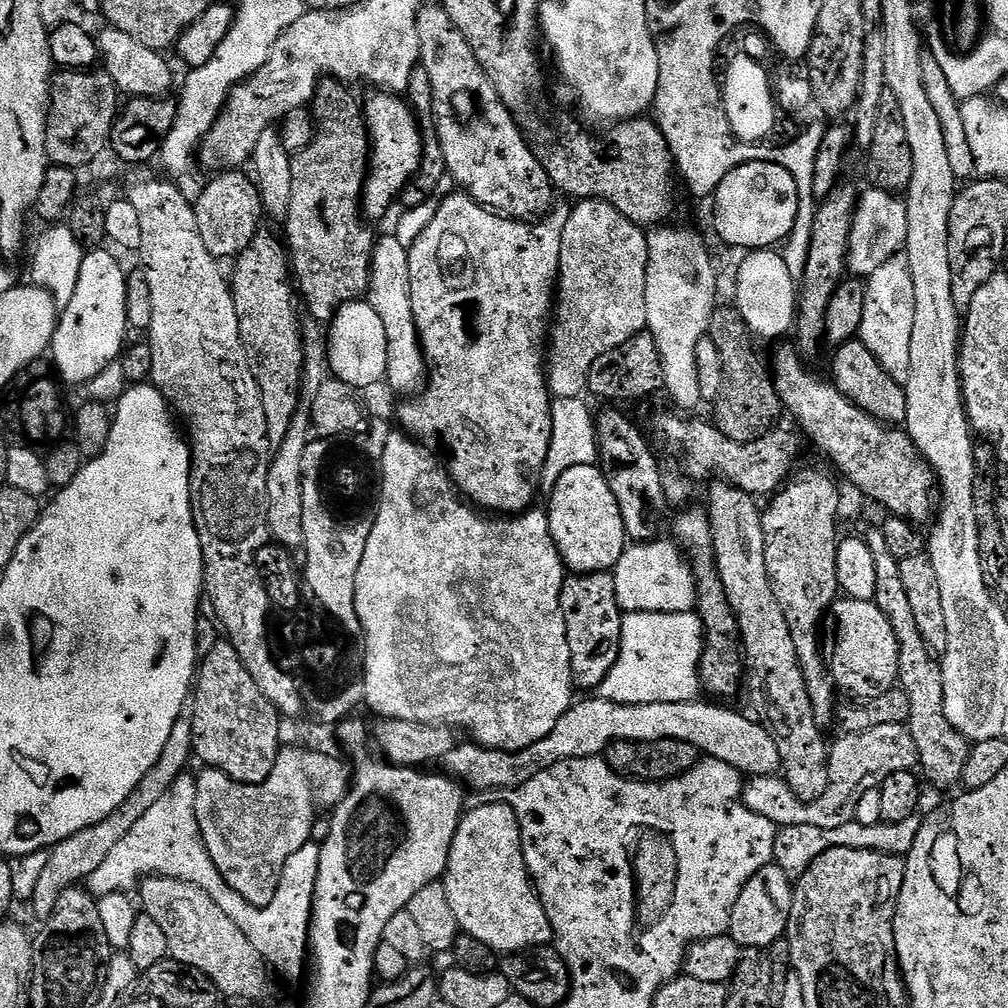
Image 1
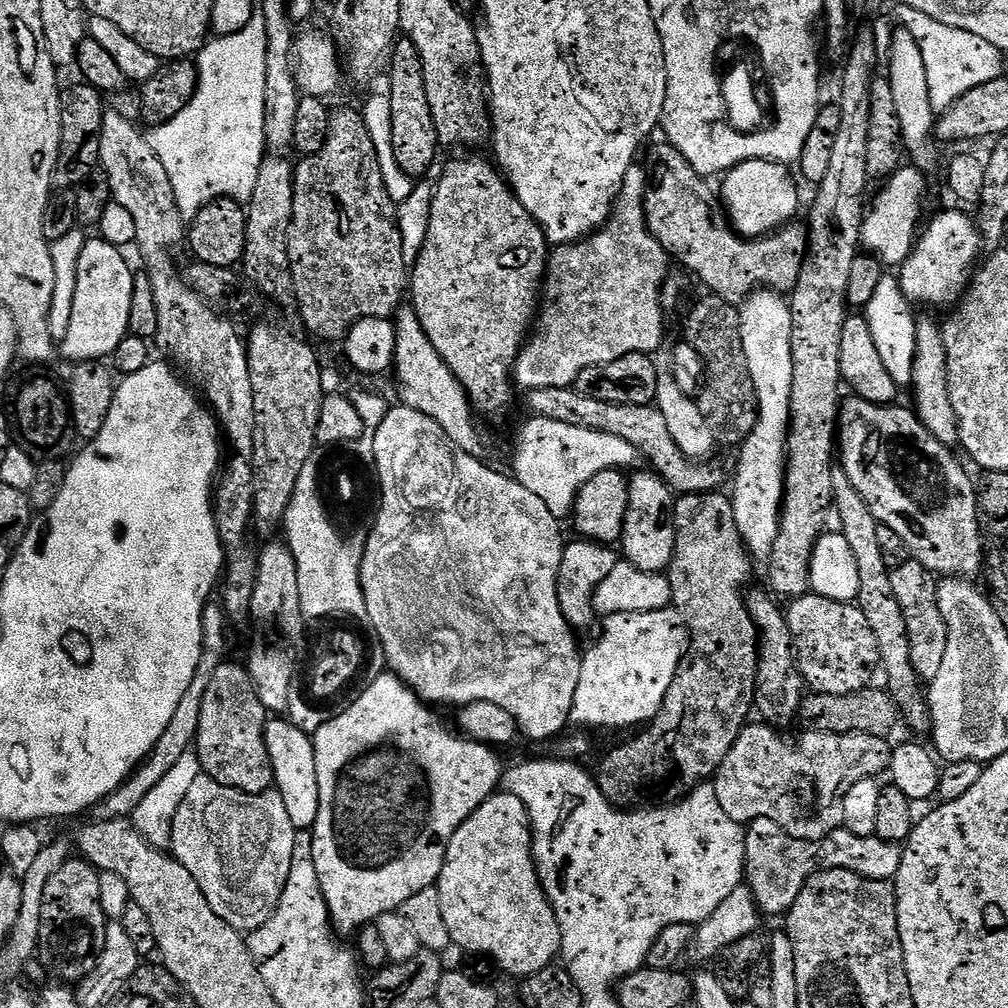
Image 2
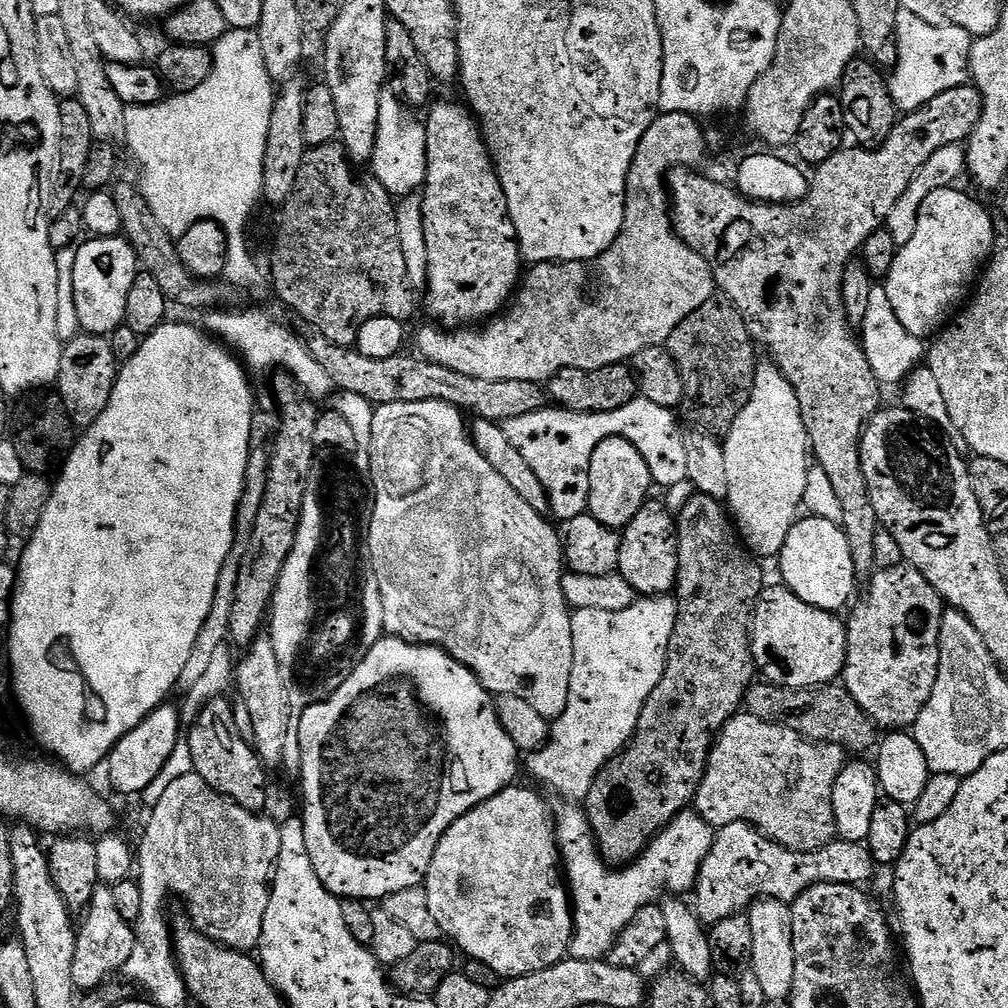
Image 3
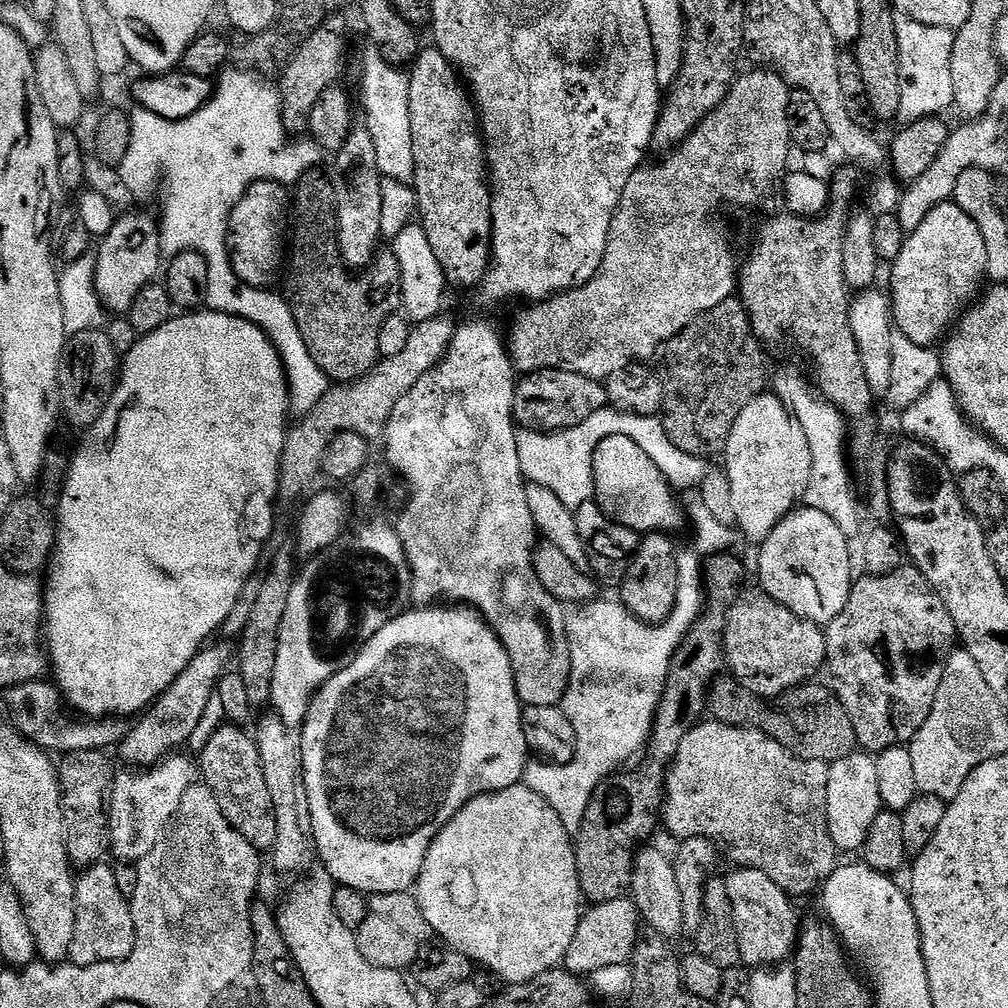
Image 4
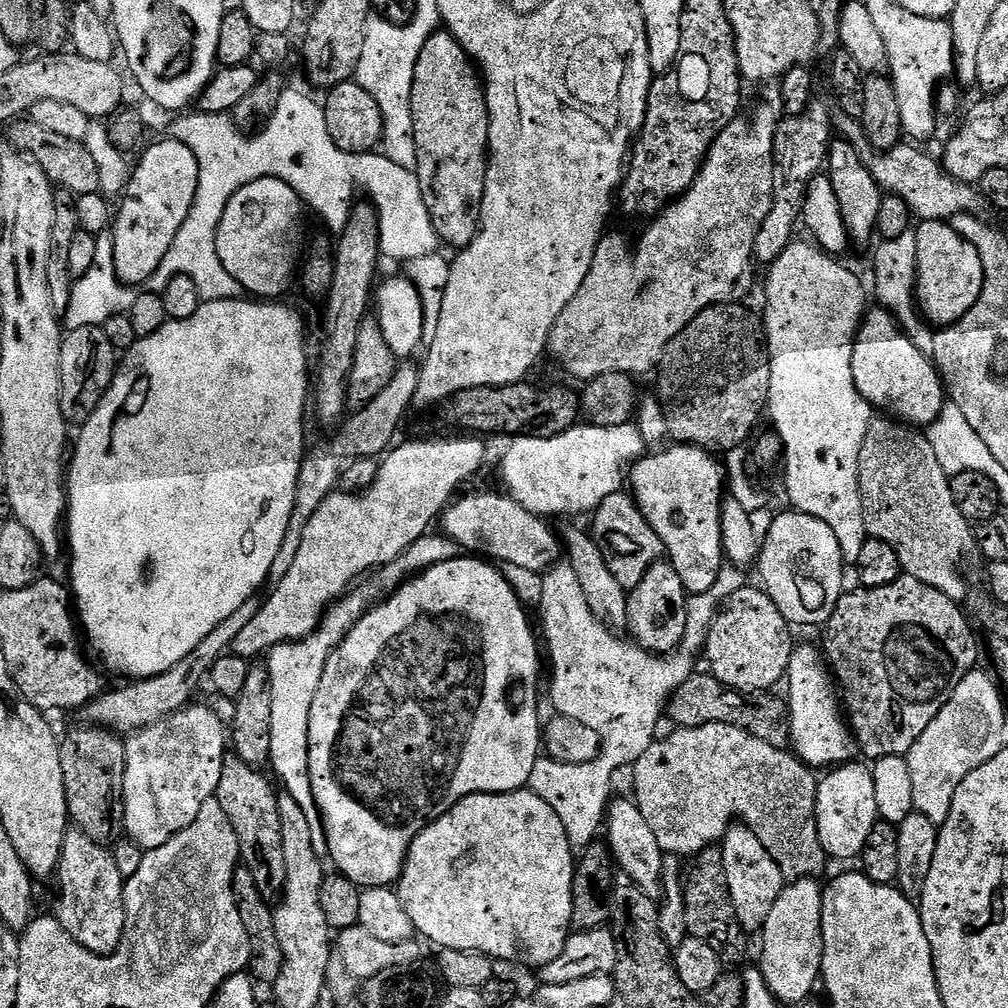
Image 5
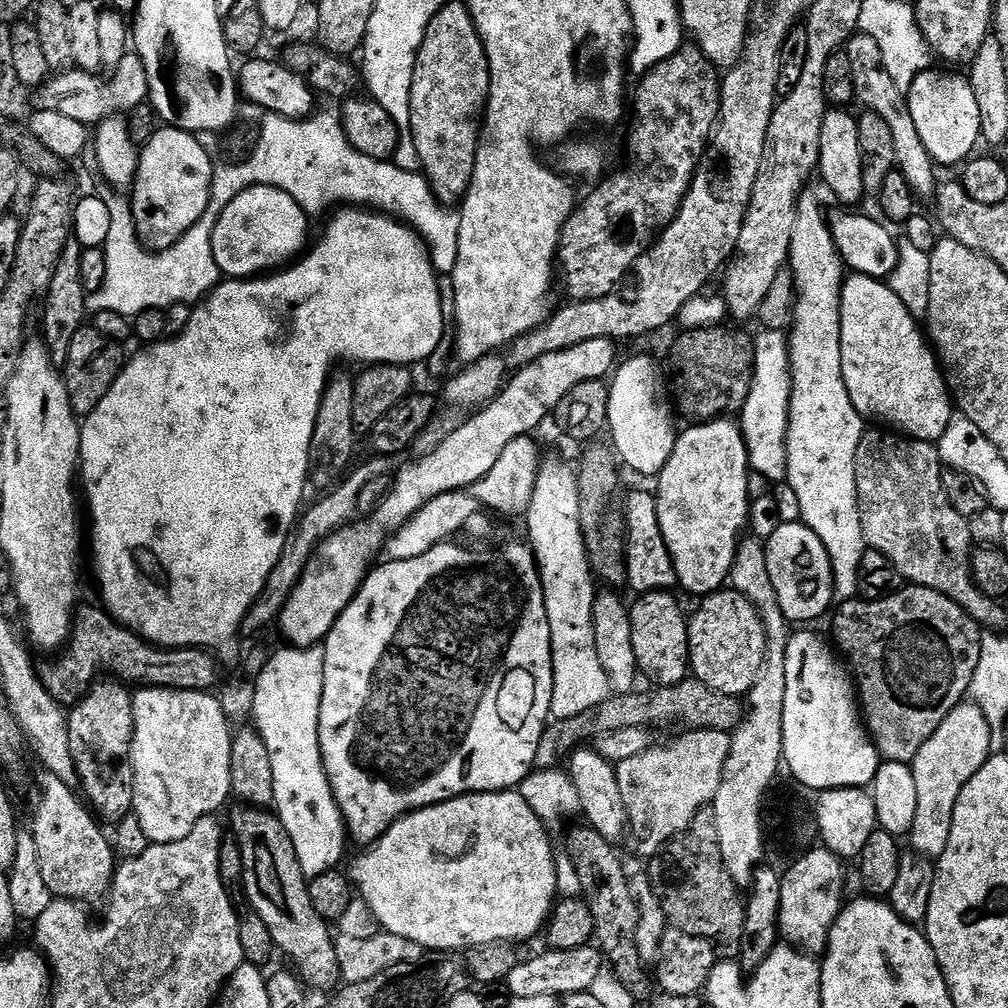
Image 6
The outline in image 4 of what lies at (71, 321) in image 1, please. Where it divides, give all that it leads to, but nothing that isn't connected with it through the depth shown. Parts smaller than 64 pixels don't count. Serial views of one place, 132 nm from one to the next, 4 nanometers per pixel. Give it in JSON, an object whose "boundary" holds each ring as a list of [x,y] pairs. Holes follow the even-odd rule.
{"boundary":[[[124,214],[117,219],[116,225],[110,230],[110,234],[106,234],[99,241],[100,253],[94,256],[96,261],[96,293],[105,309],[112,314],[126,314],[130,310],[130,306],[134,302],[134,298],[138,298],[138,294],[146,285],[153,283],[157,279],[156,276],[162,272],[162,253],[160,251],[160,229],[157,221],[152,220],[148,216],[128,216],[132,214]]]}

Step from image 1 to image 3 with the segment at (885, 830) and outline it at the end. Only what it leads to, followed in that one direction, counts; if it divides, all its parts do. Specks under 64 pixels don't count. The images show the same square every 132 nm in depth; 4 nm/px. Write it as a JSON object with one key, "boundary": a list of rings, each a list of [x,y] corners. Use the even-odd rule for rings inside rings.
{"boundary":[[[727,824],[716,832],[710,854],[700,868],[694,889],[694,910],[706,926],[741,915],[758,899],[791,904],[816,884],[867,884],[874,876],[876,863],[863,843],[837,838],[814,852],[792,851],[765,836],[752,824]]]}

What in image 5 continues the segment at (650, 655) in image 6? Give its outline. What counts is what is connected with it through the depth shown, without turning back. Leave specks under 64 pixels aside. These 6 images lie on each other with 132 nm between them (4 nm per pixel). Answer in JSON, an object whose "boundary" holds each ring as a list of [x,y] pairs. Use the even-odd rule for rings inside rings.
{"boundary":[[[667,559],[657,560],[650,566],[650,570],[646,570],[642,582],[638,582],[638,586],[631,588],[628,593],[627,631],[631,639],[653,654],[676,651],[686,634],[689,599],[690,593],[682,586],[682,578],[678,578],[678,570],[674,570],[674,566]]]}

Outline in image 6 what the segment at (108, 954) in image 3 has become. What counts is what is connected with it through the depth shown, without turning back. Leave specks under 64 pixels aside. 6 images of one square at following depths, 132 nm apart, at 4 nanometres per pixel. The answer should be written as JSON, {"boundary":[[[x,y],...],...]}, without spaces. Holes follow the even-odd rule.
{"boundary":[[[45,771],[39,775],[36,788],[40,791],[40,801],[32,812],[30,831],[49,894],[58,900],[103,901],[109,895],[112,877],[118,867],[113,841],[107,835],[104,837],[105,829],[98,823],[97,817],[74,789],[62,782],[62,778]]]}

